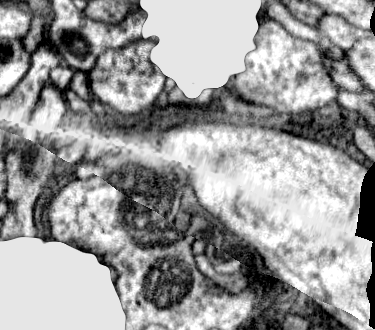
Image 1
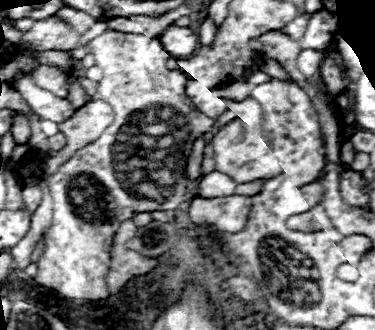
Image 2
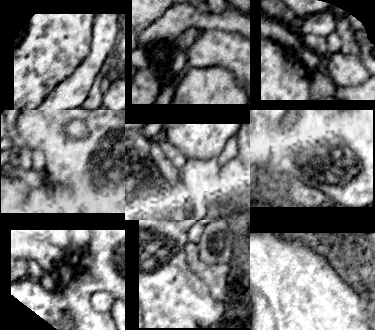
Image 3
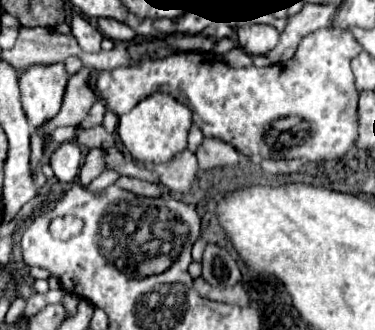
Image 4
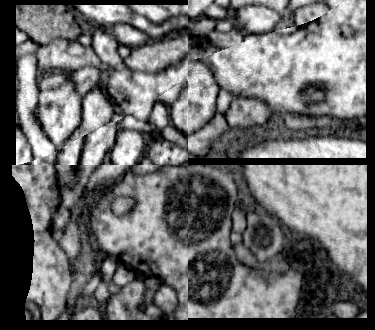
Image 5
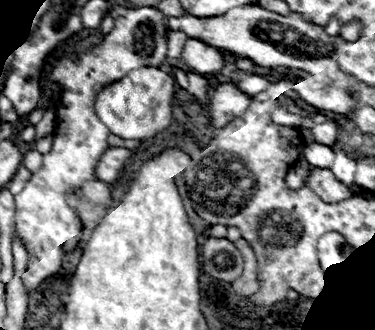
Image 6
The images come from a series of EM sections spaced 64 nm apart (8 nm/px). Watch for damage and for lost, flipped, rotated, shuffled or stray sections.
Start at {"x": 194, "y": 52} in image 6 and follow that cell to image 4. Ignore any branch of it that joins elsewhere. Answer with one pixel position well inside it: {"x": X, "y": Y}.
{"x": 66, "y": 160}

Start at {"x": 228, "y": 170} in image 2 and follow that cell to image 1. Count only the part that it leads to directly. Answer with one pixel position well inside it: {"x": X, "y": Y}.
{"x": 130, "y": 80}

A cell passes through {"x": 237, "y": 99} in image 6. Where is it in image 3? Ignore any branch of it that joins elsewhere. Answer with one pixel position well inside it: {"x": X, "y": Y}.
{"x": 170, "y": 174}

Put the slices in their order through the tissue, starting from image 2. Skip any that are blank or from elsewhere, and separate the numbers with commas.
2, 3, 4, 5, 1, 6

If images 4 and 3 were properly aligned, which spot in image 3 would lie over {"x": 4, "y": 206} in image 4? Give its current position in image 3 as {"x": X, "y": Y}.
{"x": 48, "y": 97}

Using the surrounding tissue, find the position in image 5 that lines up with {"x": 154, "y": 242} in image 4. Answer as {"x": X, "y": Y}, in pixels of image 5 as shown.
{"x": 194, "y": 210}

